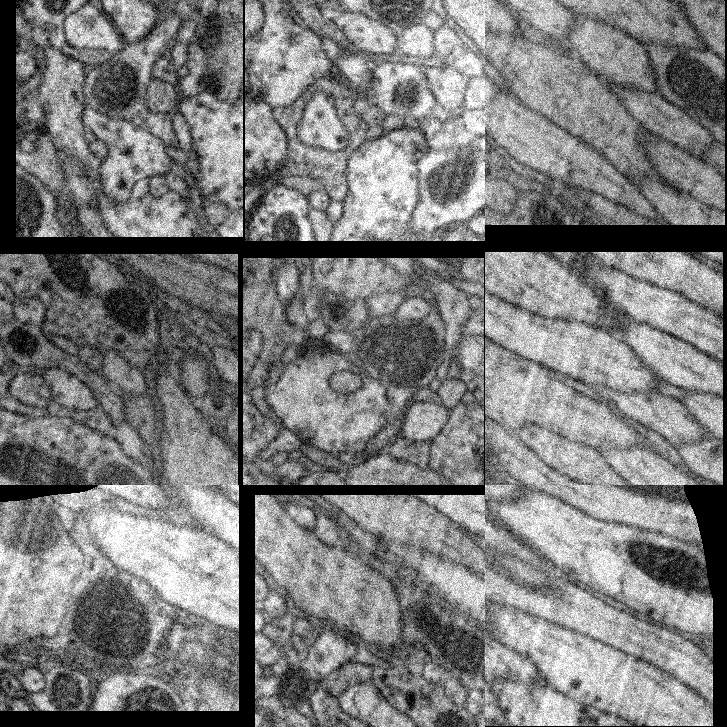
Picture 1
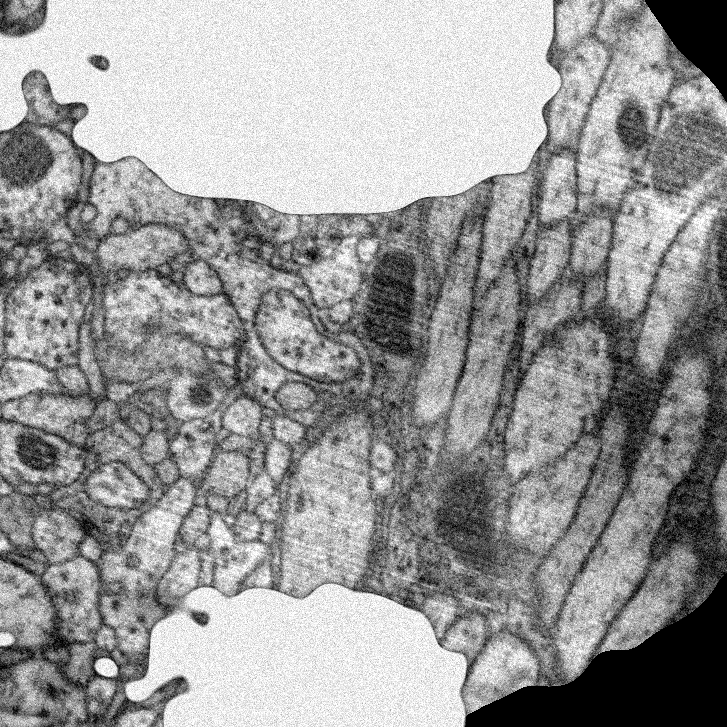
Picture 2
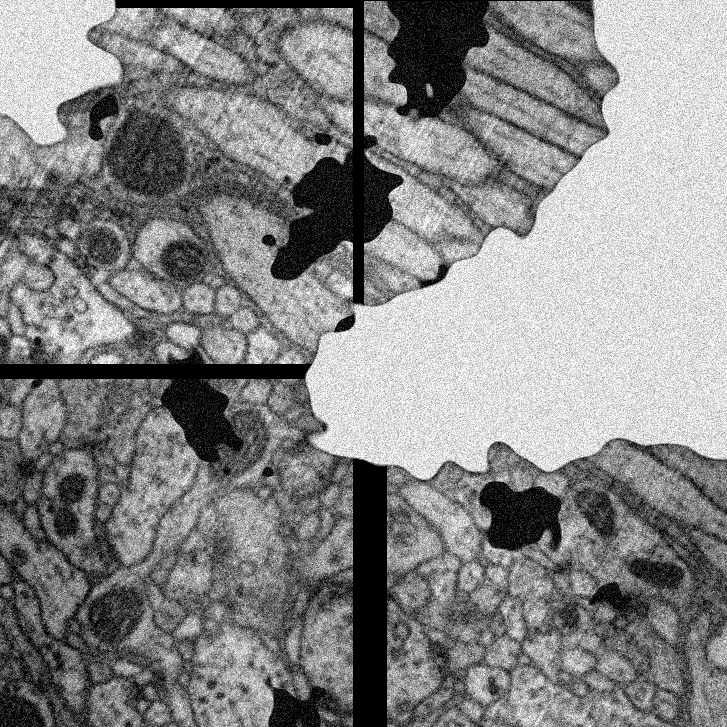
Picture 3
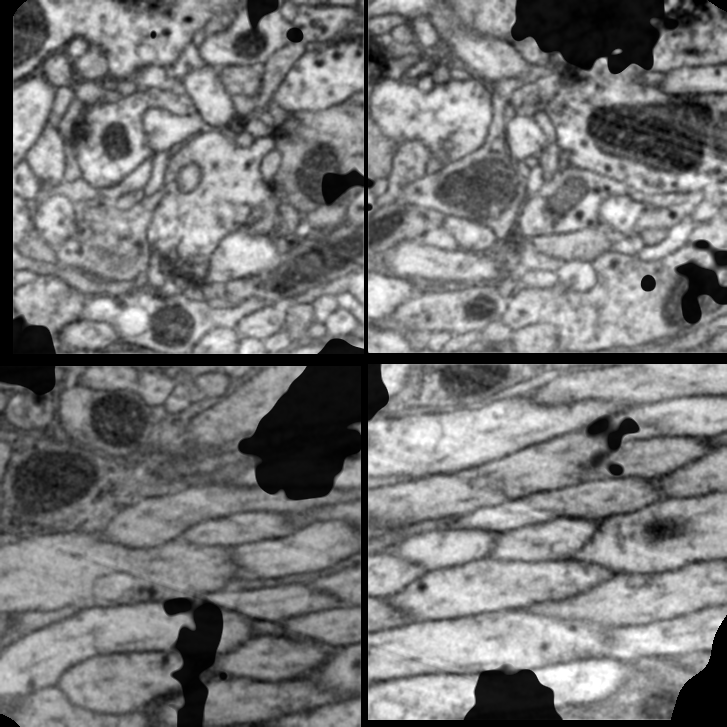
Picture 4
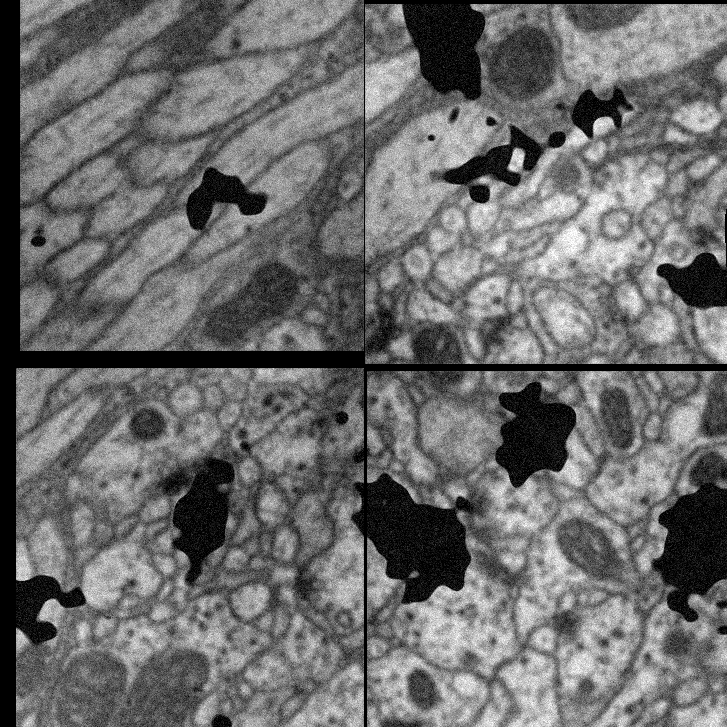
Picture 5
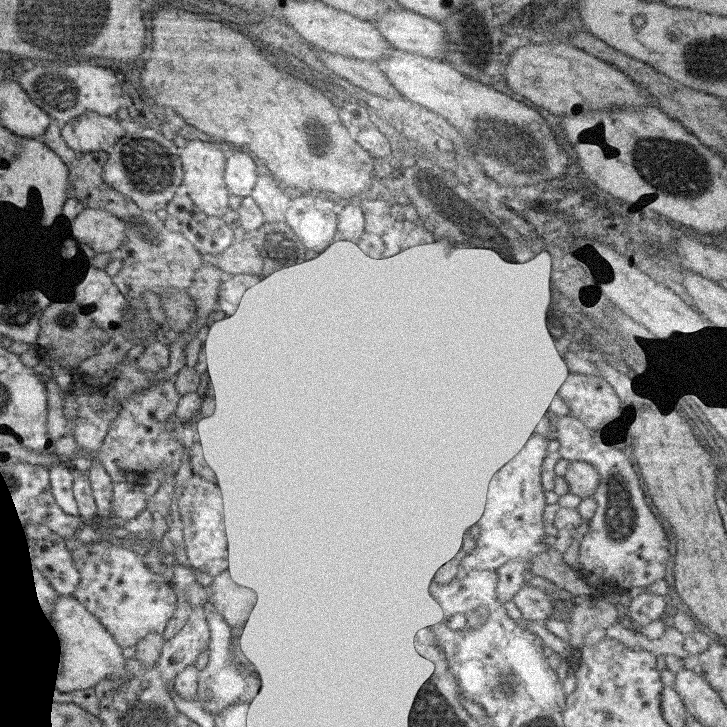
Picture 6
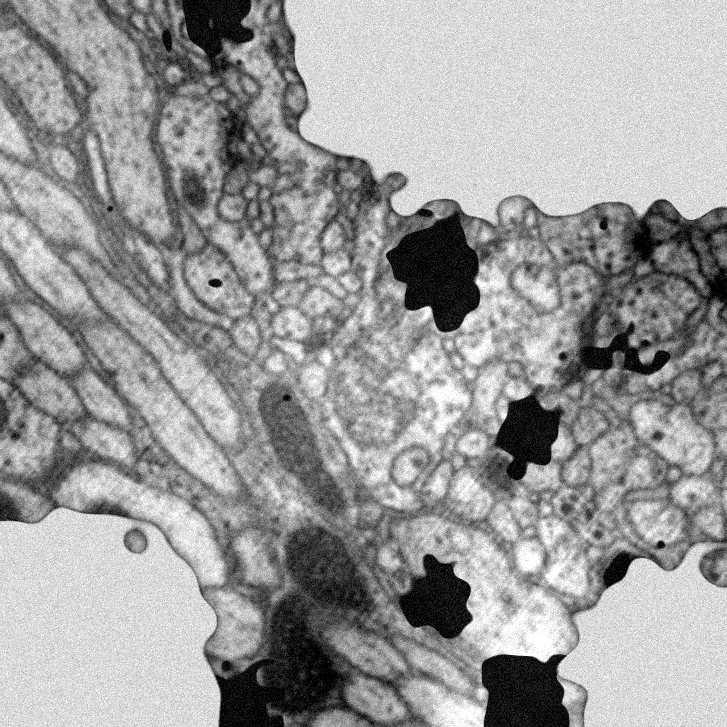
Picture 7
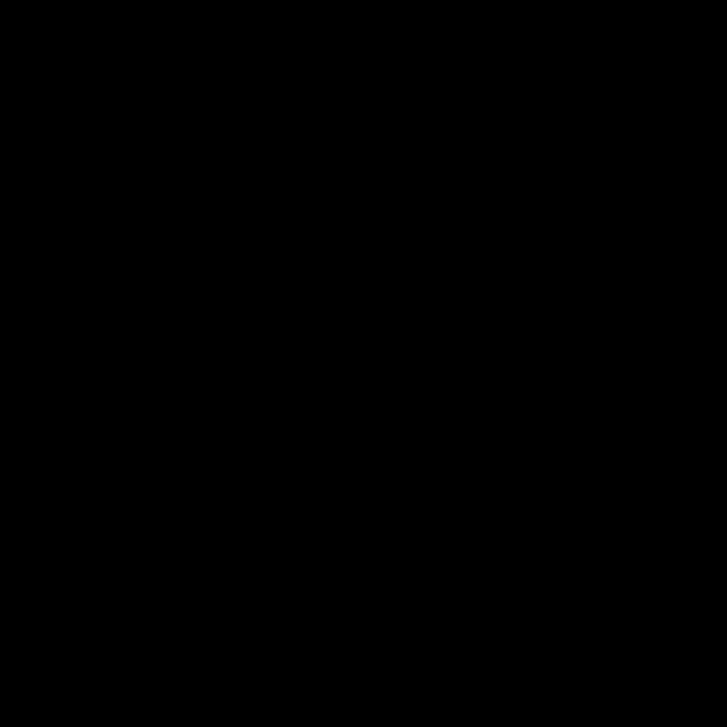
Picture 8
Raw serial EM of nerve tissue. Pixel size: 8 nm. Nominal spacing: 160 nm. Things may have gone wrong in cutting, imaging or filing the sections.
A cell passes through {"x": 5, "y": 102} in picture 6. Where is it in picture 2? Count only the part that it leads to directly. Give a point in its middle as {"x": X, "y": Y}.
{"x": 131, "y": 725}

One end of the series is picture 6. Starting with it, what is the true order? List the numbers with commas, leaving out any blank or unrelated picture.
6, 7, 2, 5, 3, 1, 4

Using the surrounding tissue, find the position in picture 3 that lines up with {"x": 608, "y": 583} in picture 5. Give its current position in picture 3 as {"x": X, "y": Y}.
{"x": 85, "y": 667}

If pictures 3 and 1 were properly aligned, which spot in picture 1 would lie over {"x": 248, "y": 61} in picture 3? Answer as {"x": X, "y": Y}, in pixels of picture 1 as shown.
{"x": 213, "y": 508}

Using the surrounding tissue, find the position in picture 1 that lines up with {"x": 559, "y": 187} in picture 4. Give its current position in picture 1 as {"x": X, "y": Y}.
{"x": 468, "y": 388}

